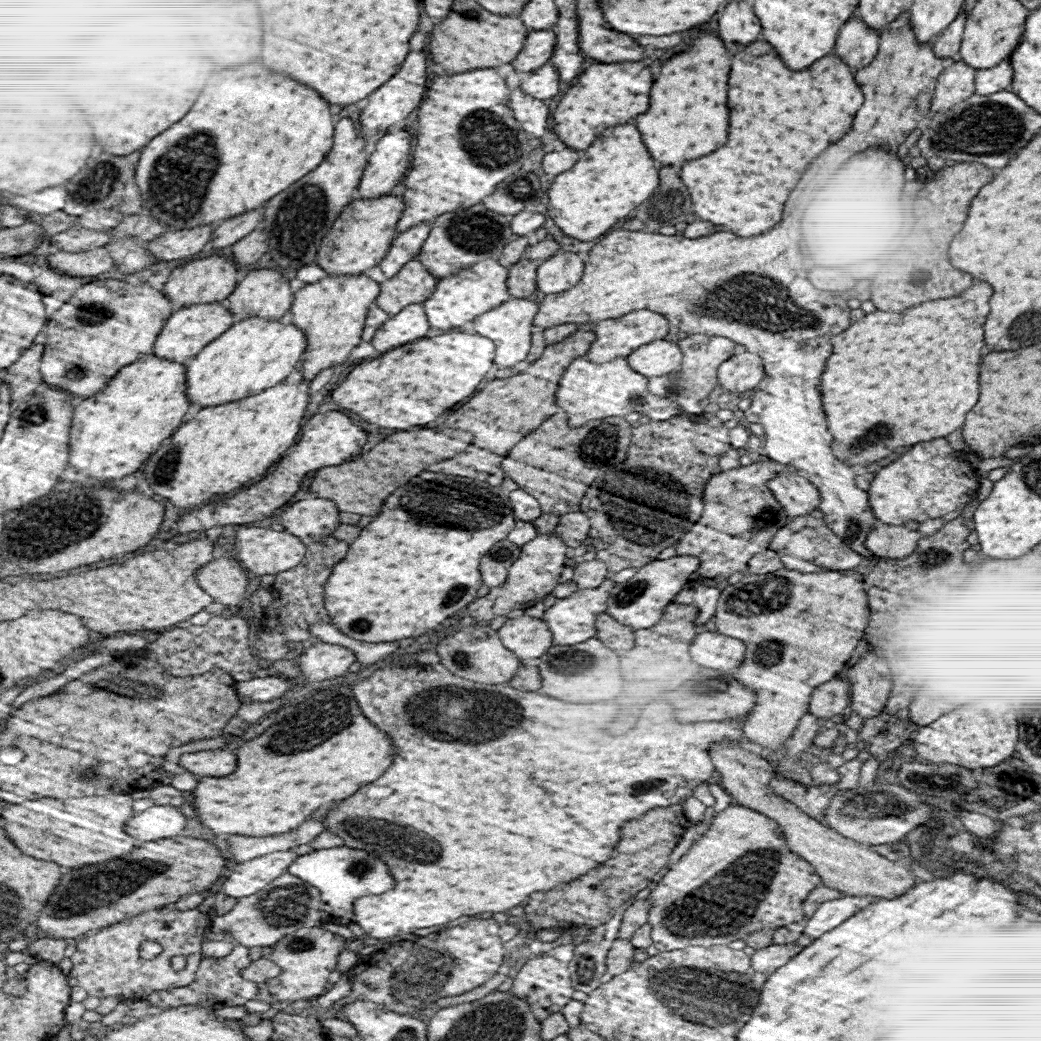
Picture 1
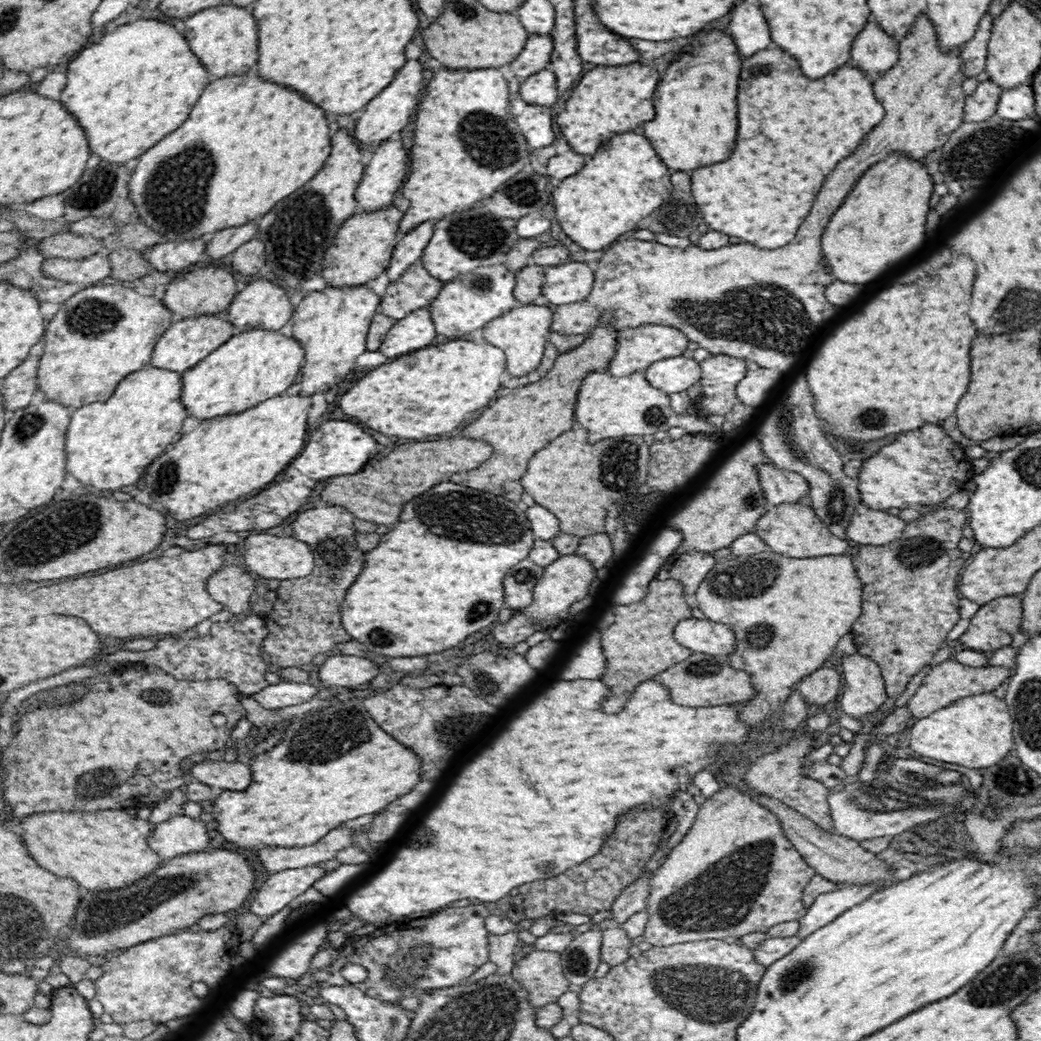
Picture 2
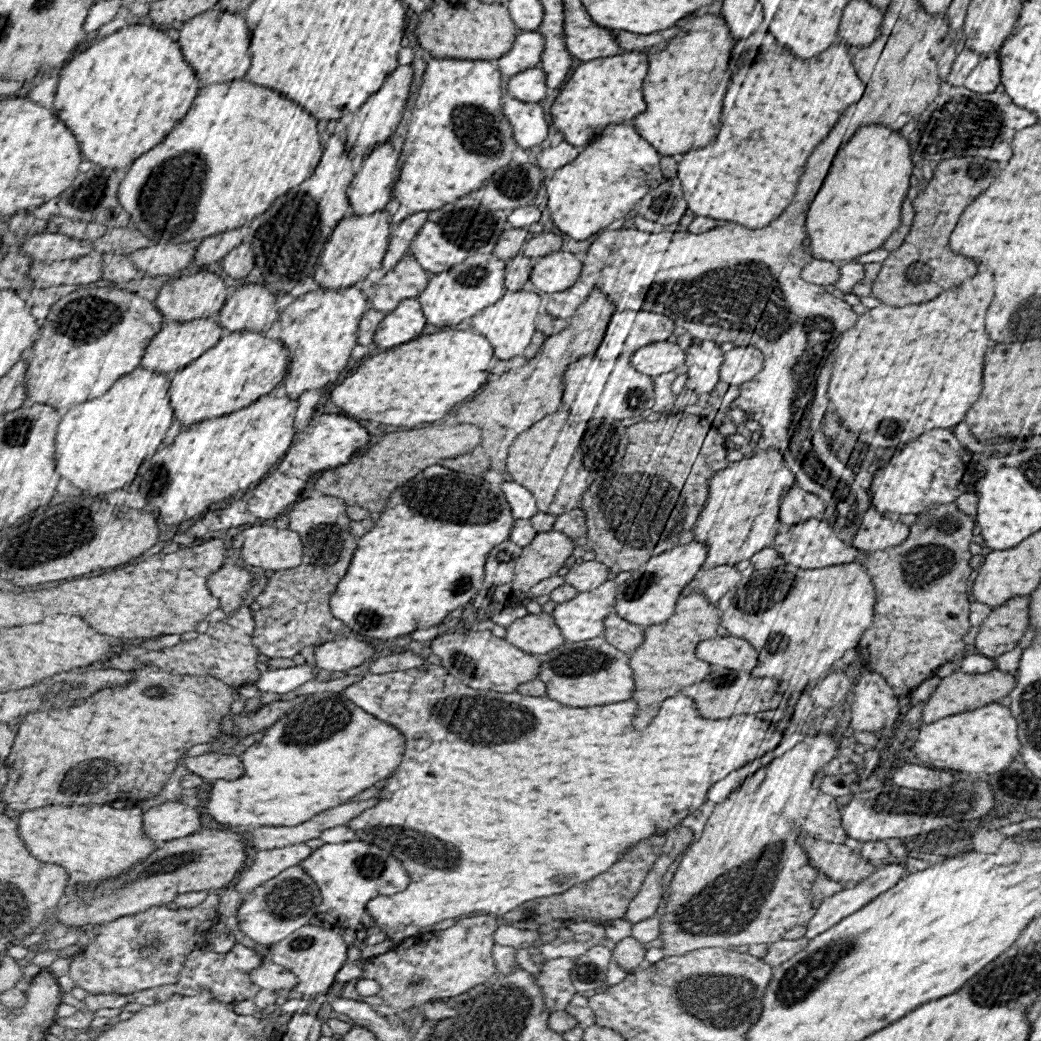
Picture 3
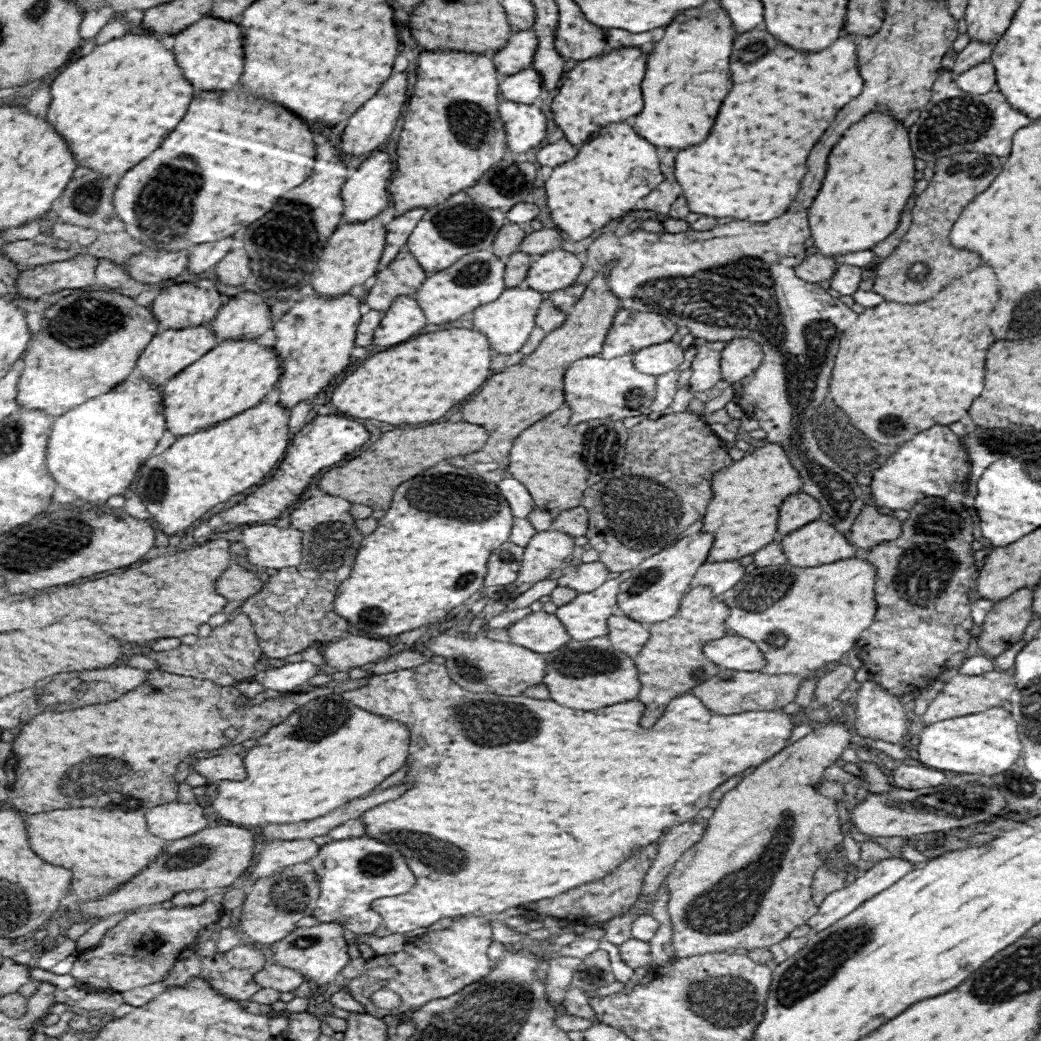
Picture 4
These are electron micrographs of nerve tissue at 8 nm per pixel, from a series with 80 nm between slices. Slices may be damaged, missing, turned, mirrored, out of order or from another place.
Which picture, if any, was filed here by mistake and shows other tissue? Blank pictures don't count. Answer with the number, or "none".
none

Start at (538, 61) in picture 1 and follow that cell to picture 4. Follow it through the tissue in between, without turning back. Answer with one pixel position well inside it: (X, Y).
(517, 57)

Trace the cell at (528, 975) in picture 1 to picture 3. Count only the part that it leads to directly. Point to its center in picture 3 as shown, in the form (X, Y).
(554, 980)

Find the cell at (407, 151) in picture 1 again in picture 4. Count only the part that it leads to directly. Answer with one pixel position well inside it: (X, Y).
(367, 194)

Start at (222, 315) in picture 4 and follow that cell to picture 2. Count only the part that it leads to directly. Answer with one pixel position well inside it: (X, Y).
(264, 305)

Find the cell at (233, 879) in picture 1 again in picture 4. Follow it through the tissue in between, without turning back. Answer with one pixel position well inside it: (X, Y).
(280, 855)

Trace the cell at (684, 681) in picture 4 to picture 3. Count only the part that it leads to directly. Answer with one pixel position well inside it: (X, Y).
(667, 661)

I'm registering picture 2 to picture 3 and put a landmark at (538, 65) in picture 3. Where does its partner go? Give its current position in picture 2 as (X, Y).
(542, 69)

